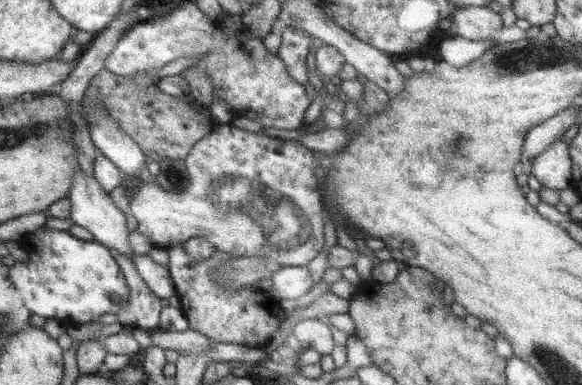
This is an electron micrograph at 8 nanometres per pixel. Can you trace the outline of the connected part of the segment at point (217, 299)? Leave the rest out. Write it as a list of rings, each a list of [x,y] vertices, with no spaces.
[[[183,244],[171,245],[167,253],[167,269],[176,289],[180,309],[187,318],[187,328],[201,333],[211,341],[231,342],[250,348],[263,347],[277,331],[279,323],[285,317],[277,299],[267,295],[266,291],[252,288],[251,285],[243,285],[239,291],[233,289],[233,293],[229,293],[215,283],[215,268],[221,266],[225,260],[235,258],[231,257],[231,253],[214,251],[205,261],[191,261]]]

